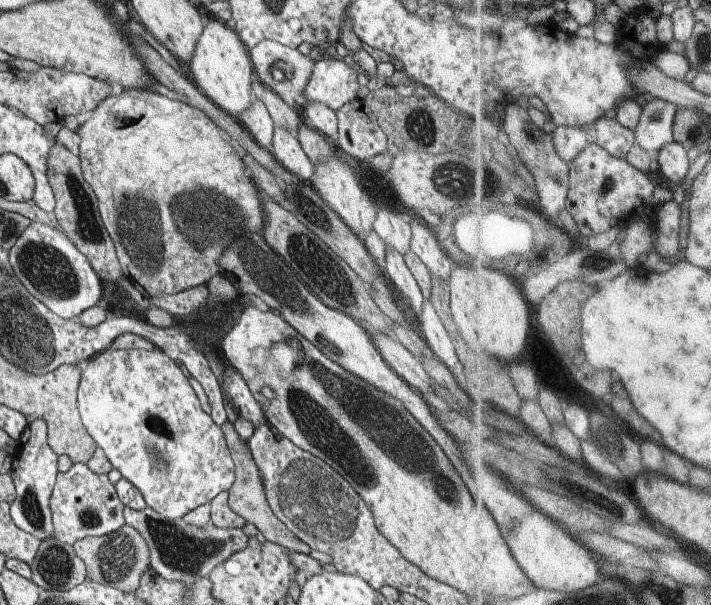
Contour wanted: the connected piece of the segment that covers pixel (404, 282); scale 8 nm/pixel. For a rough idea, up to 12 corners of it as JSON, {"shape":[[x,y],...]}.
{"shape":[[385,246],[384,275],[410,300],[416,315],[422,291],[398,250]]}

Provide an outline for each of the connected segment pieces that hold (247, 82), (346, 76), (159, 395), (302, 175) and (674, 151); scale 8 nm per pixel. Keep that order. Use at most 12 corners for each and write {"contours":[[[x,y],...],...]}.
{"contours":[[[211,16],[189,72],[237,118],[255,98],[249,49]],[[316,61],[304,96],[337,111],[357,98],[360,68]],[[162,349],[83,363],[88,434],[170,521],[234,484]],[[274,125],[271,154],[302,182],[313,162],[294,133]],[[676,140],[657,153],[662,171],[678,184],[692,168],[689,148]]]}

